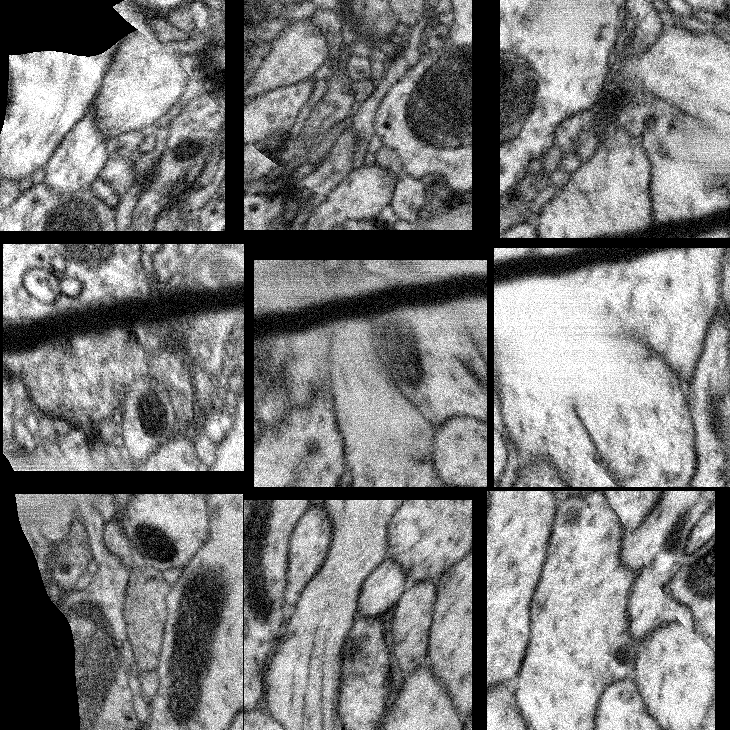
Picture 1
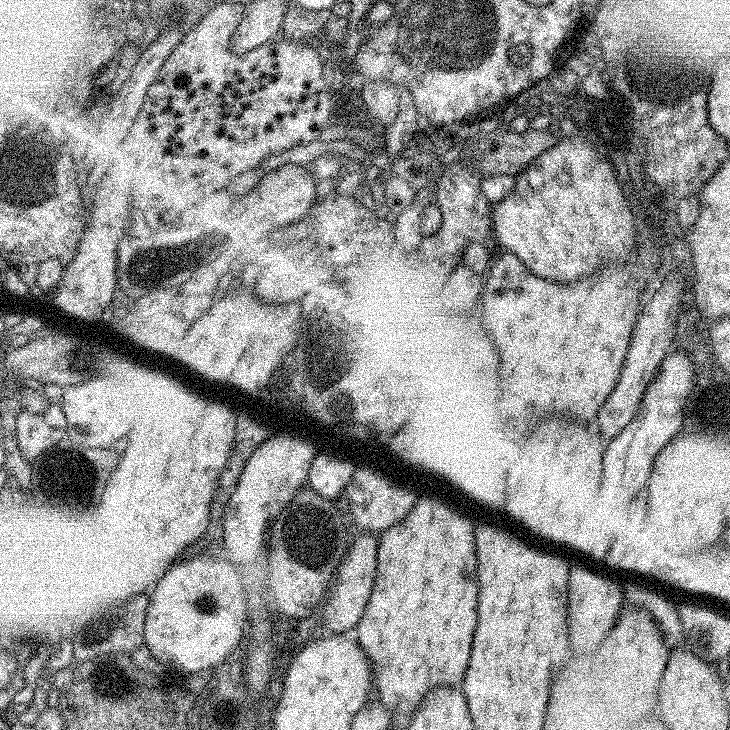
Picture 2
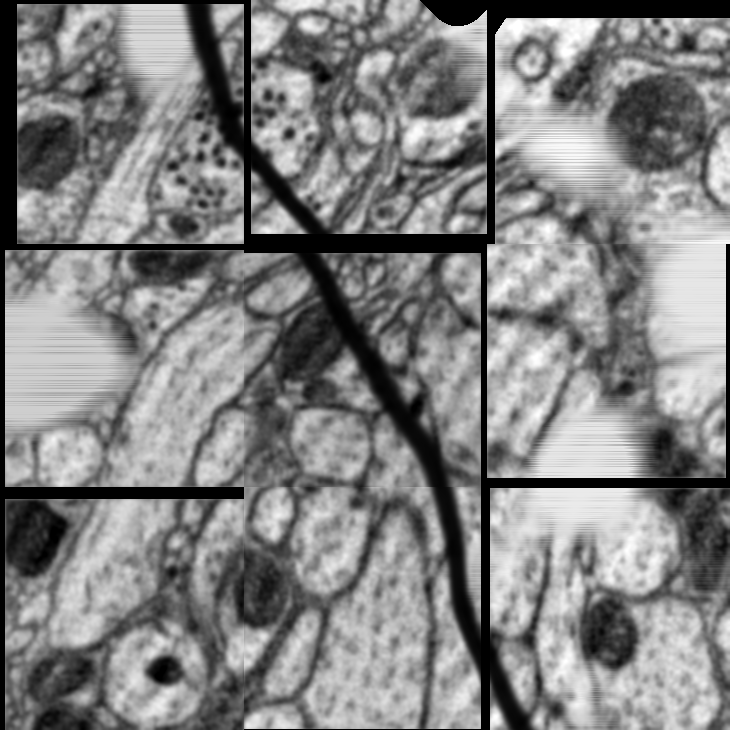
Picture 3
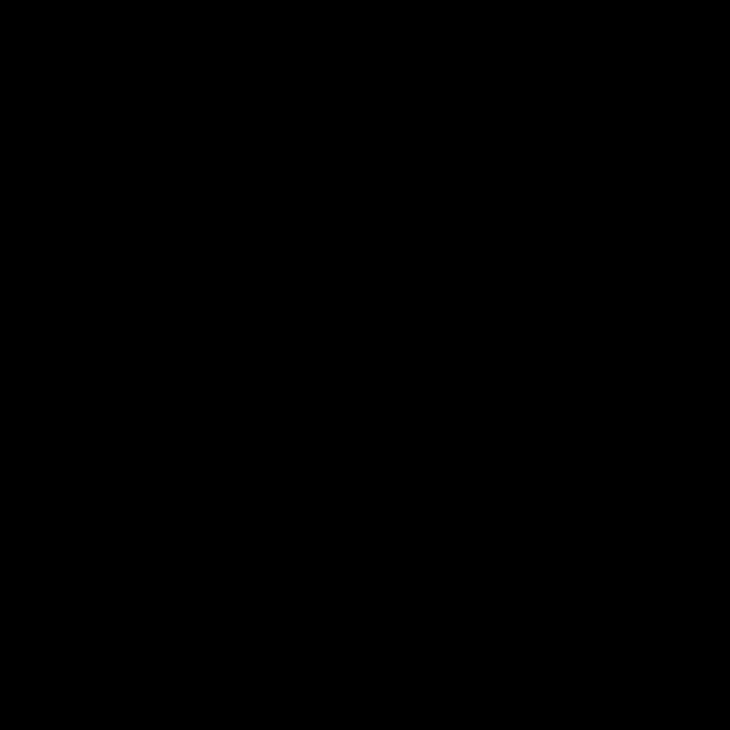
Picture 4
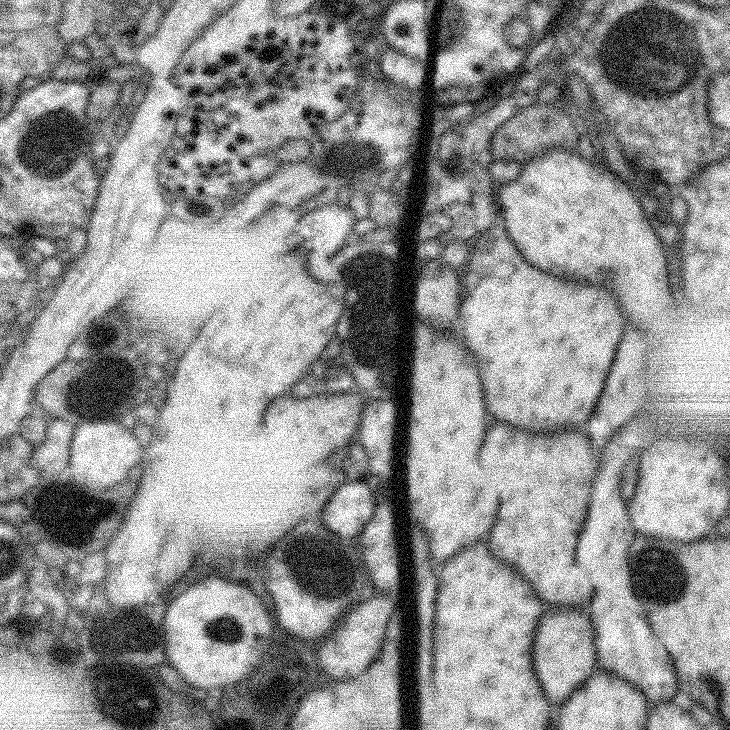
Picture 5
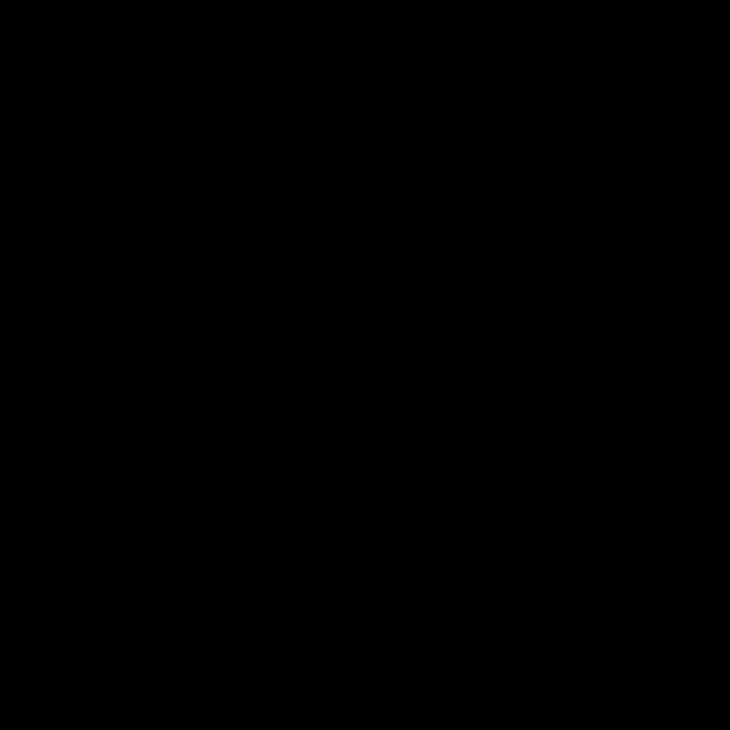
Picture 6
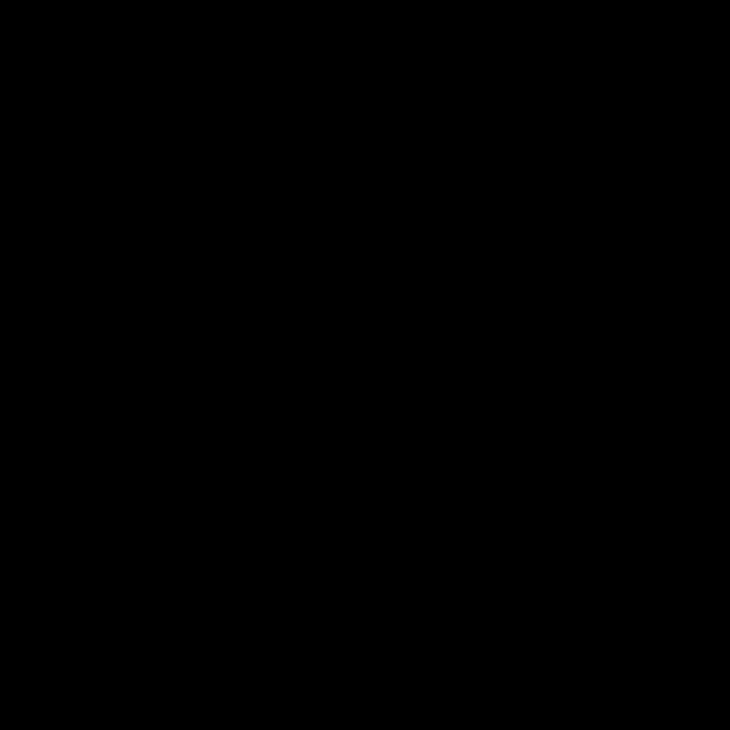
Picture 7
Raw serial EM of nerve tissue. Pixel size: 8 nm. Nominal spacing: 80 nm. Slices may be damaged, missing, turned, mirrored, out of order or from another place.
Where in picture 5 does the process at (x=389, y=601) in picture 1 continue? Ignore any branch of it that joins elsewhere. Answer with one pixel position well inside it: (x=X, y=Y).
(x=346, y=511)

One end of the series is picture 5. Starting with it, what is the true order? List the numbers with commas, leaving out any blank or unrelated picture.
5, 3, 2, 1

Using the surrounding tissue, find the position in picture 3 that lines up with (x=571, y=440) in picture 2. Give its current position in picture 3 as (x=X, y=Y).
(x=511, y=459)

